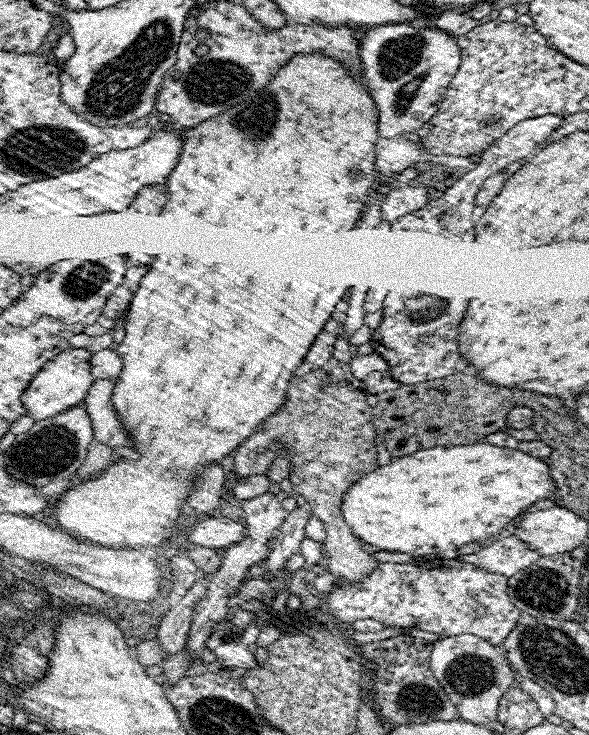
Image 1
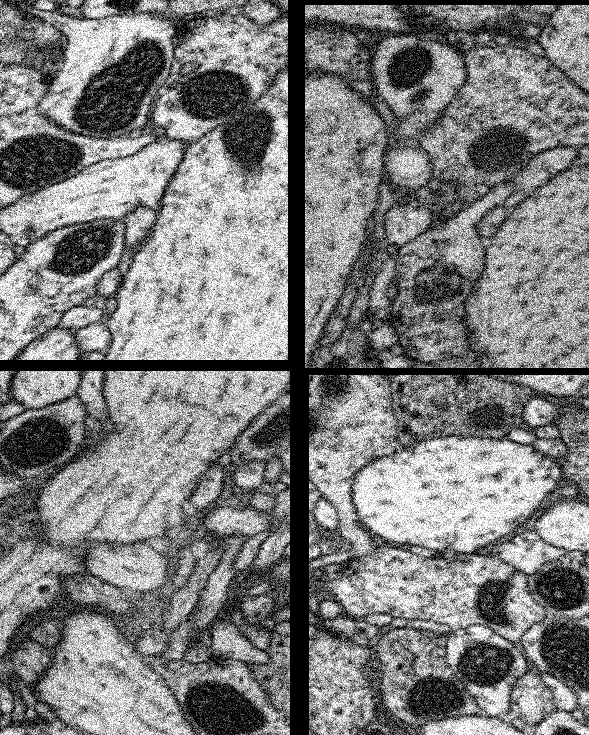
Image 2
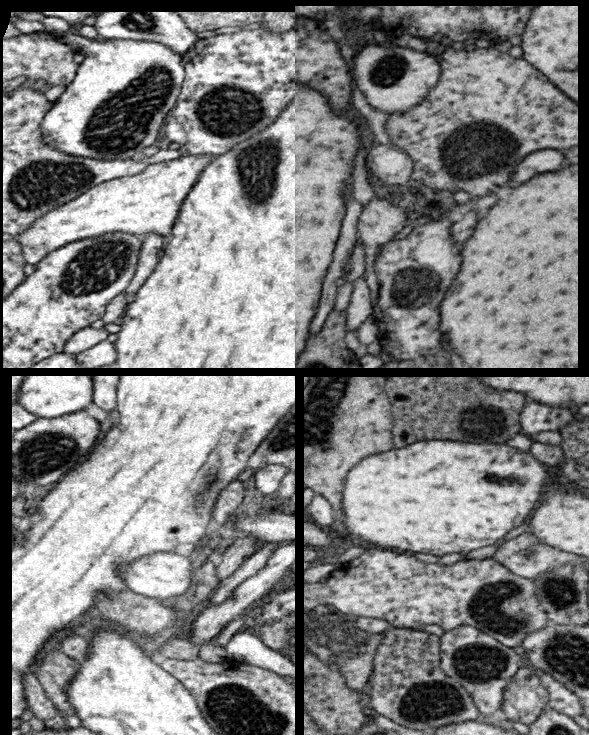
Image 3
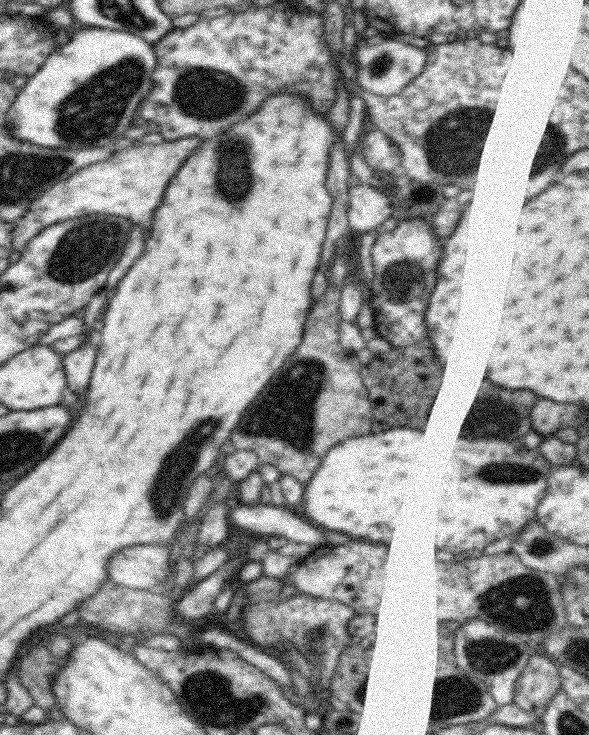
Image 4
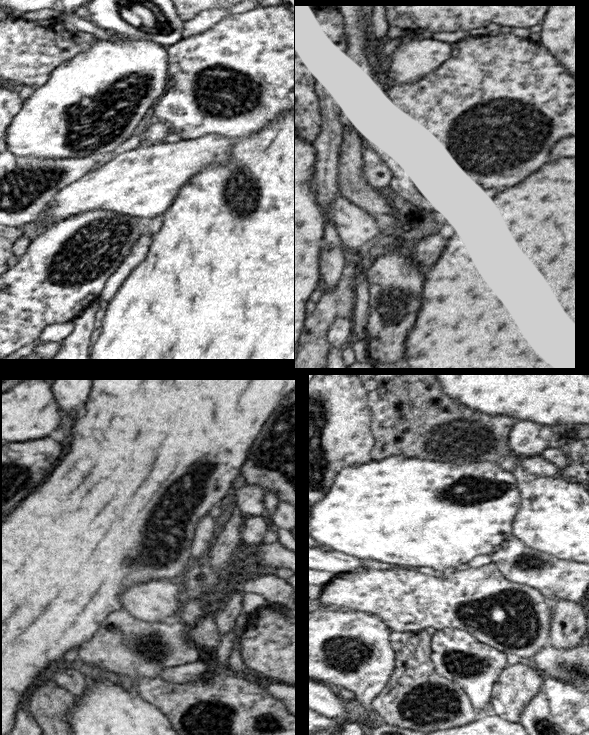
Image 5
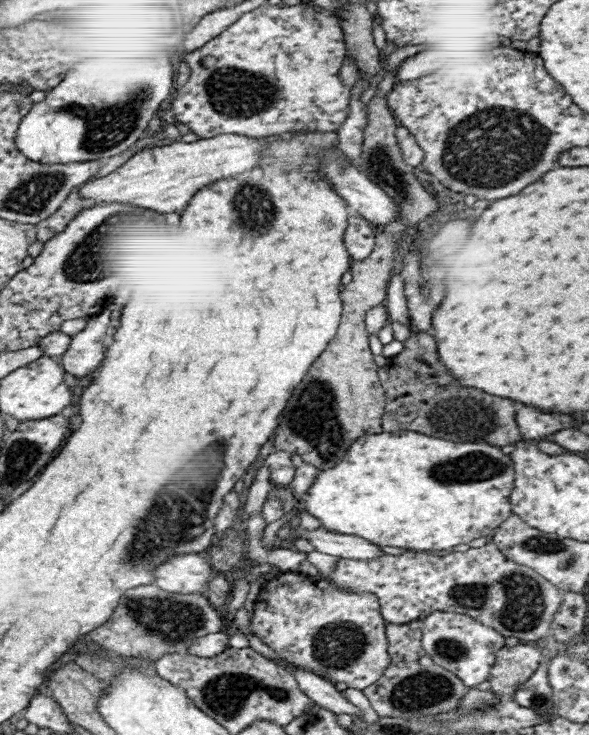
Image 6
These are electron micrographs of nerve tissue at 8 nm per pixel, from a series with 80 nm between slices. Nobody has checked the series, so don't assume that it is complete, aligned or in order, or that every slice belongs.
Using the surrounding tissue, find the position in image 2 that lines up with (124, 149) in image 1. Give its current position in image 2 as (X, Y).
(116, 160)

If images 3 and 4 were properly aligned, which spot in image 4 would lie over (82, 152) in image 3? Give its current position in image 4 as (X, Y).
(57, 137)

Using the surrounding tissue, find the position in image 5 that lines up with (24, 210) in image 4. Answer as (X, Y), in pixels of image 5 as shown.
(26, 214)

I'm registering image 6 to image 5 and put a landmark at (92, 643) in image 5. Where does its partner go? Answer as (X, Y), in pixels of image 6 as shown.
(107, 618)

